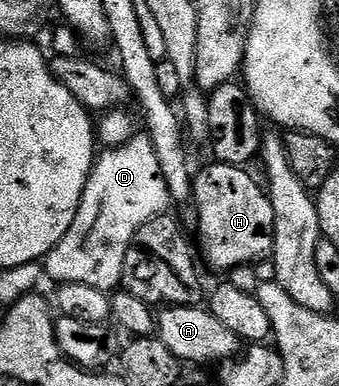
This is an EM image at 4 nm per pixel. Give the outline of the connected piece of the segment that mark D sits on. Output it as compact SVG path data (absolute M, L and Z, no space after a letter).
M136 133L124 145L112 147L103 150L101 154L95 158L94 168L90 170L90 176L86 182L86 188L82 194L80 201L80 209L76 209L76 217L72 221L72 225L68 229L68 233L64 233L64 237L60 237L60 241L46 254L44 260L44 275L47 280L55 279L55 284L75 283L76 285L92 285L92 289L100 289L107 293L113 292L115 288L121 284L122 274L124 273L124 257L128 257L128 249L132 245L132 241L136 237L136 233L140 229L140 225L148 225L148 221L152 221L152 217L157 215L165 215L171 210L172 200L168 193L168 181L164 179L164 173L160 169L160 161L156 161L156 149L152 149L152 141L149 135L145 133Z

